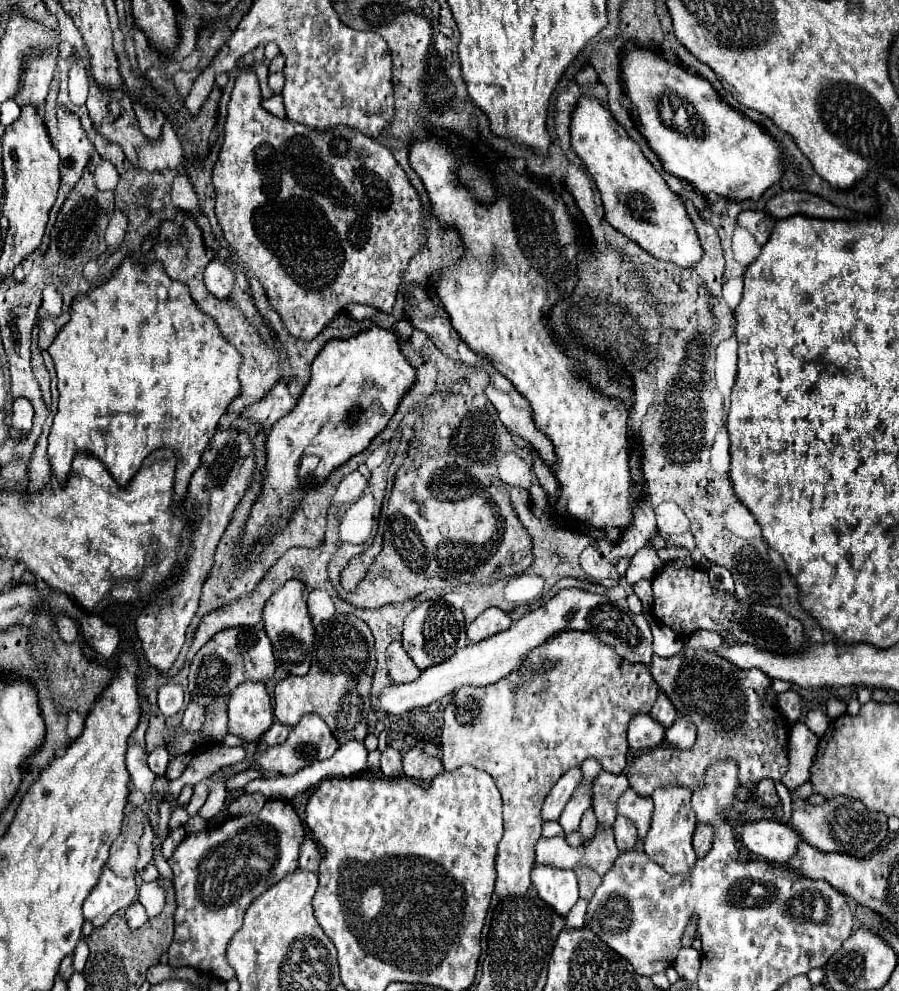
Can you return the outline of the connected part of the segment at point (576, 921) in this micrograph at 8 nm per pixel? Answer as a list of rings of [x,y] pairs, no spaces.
[[[578,899],[578,903],[572,907],[572,911],[566,915],[566,927],[578,929],[584,925],[584,913],[586,913],[586,901]]]

